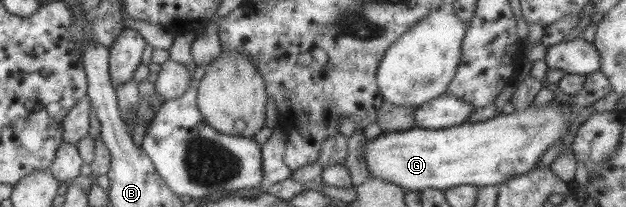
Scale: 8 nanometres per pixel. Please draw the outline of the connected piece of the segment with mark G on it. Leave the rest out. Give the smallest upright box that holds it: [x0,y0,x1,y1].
[362,102,571,191]

